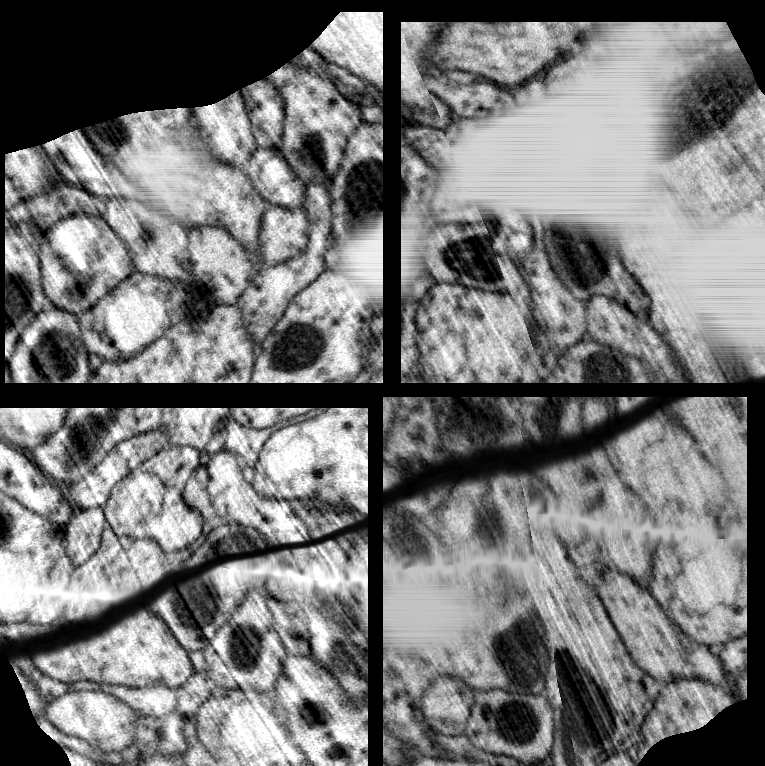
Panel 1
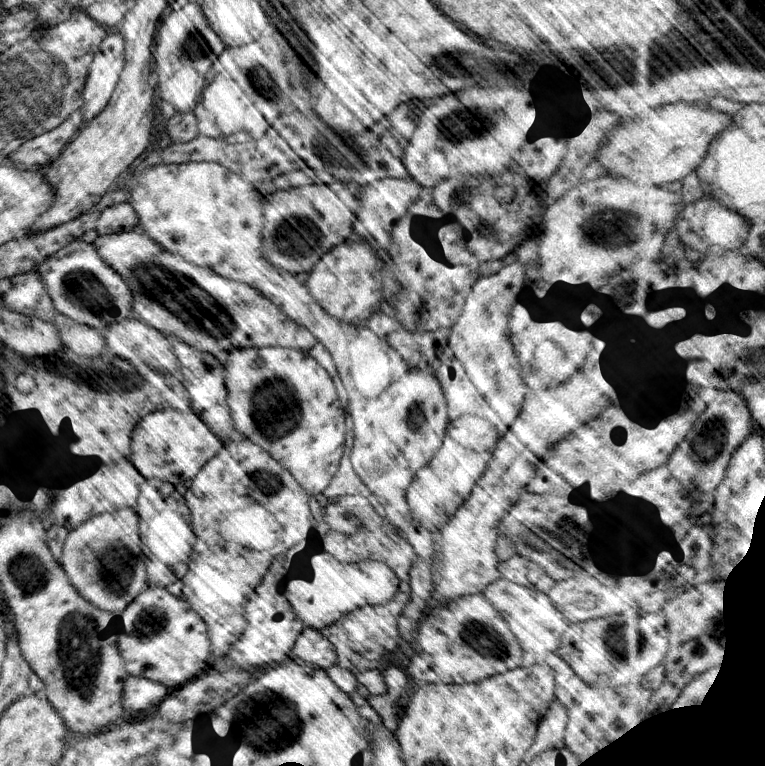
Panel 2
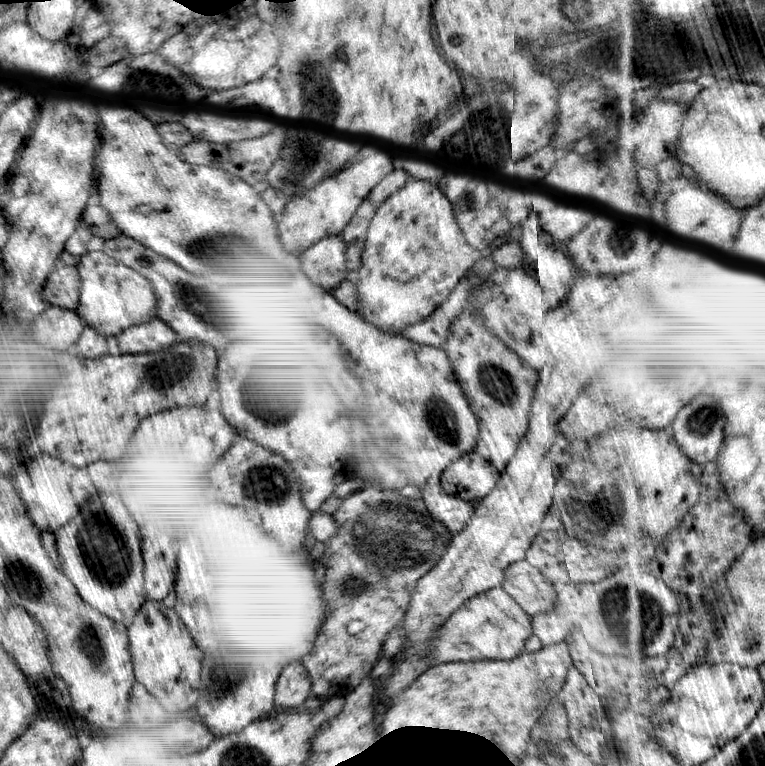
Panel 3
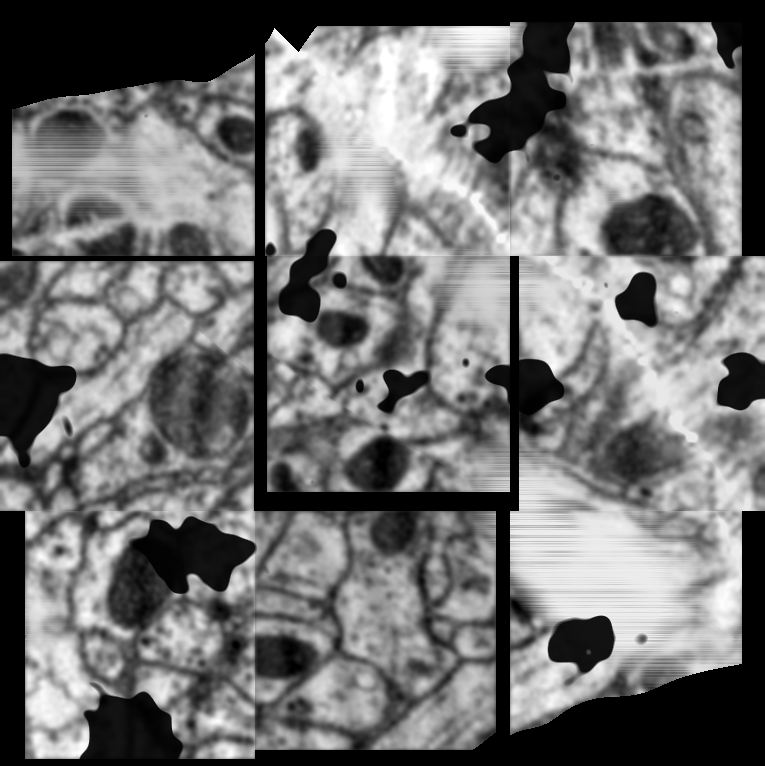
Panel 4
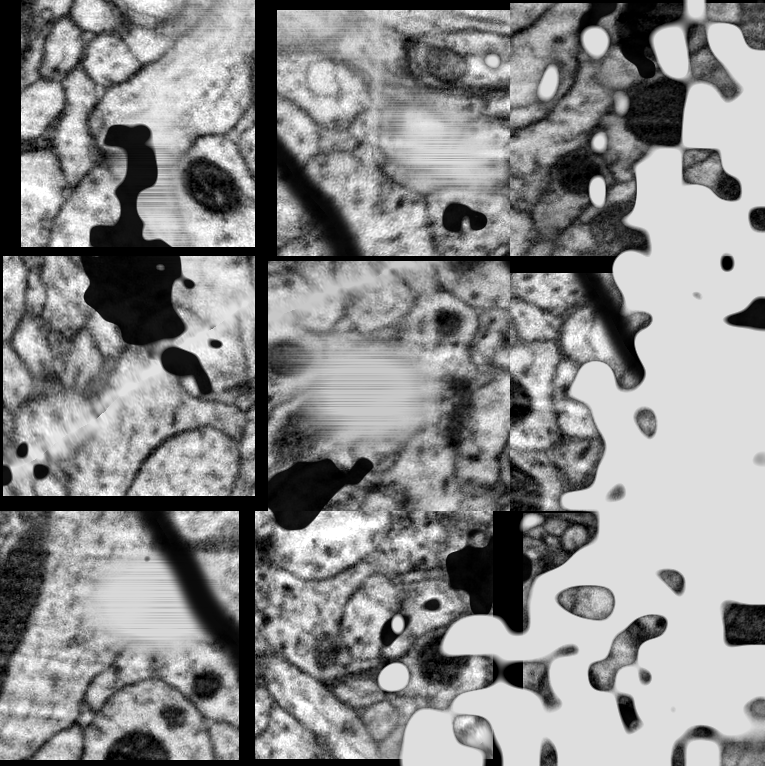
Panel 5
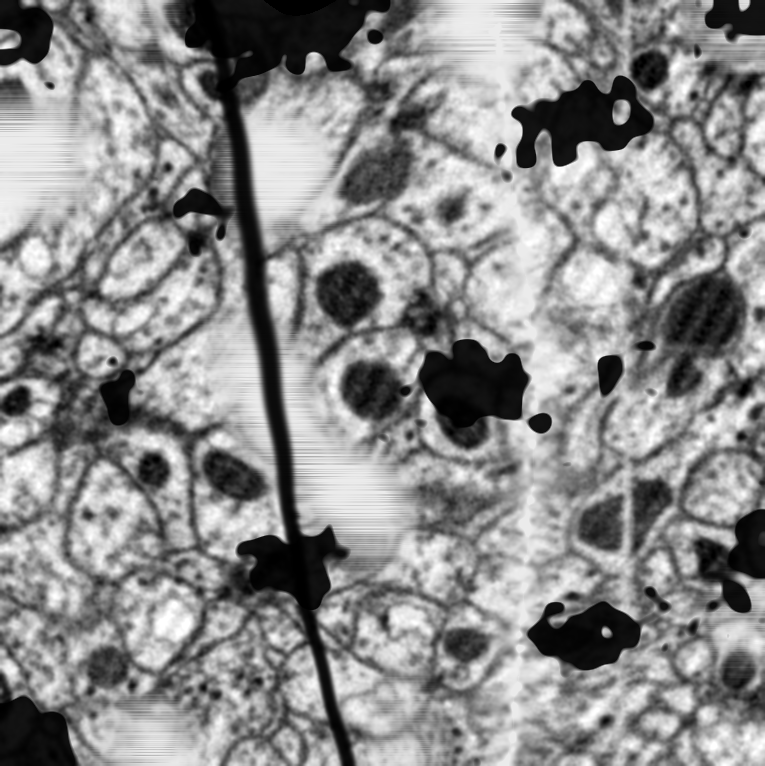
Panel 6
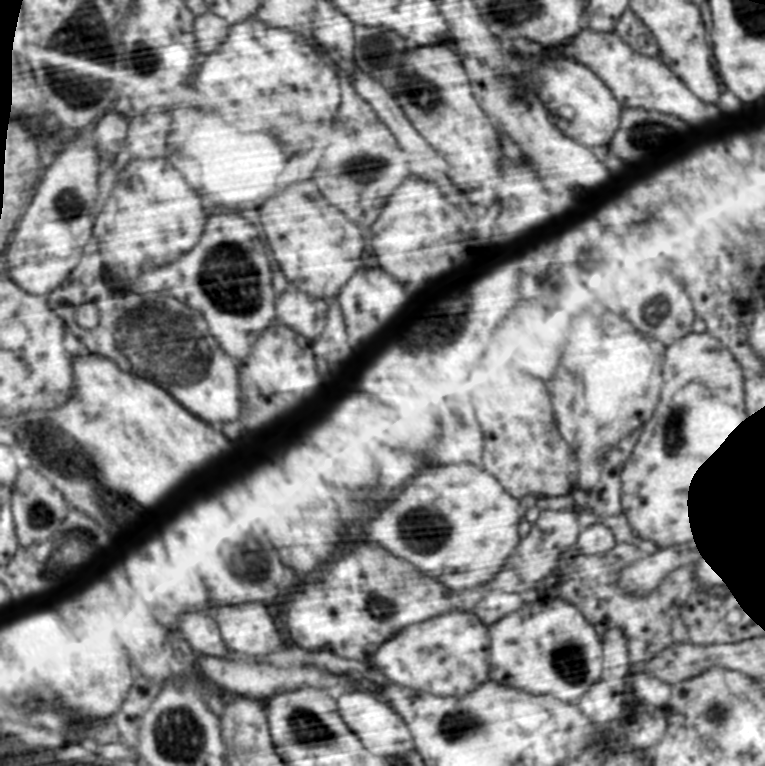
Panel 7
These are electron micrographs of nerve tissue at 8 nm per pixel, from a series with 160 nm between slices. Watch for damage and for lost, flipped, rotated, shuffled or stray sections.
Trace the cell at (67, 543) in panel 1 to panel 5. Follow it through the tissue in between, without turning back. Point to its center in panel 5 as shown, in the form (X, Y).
(13, 384)

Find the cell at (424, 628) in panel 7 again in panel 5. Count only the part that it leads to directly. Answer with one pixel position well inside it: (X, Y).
(331, 516)

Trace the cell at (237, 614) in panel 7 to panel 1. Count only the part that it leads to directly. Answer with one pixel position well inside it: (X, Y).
(284, 238)

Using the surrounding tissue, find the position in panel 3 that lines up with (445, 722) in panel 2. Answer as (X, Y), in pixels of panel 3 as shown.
(444, 699)

